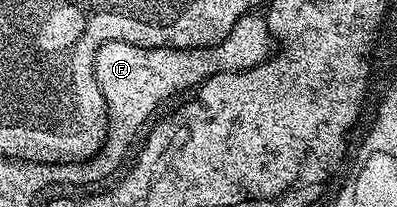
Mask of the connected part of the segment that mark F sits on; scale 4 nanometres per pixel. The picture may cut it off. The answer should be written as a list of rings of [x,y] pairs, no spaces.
[[[124,44],[99,47],[99,58],[95,61],[95,73],[98,76],[103,102],[108,113],[110,130],[107,139],[100,147],[105,153],[107,147],[123,143],[139,123],[143,115],[155,107],[155,103],[191,103],[191,78],[185,77],[185,67],[171,67],[171,63],[185,63],[179,56],[179,49],[149,48],[136,49]]]

